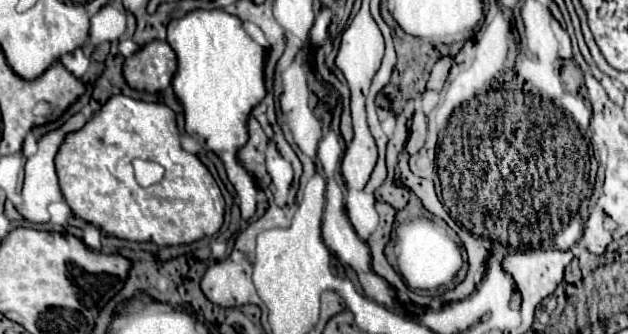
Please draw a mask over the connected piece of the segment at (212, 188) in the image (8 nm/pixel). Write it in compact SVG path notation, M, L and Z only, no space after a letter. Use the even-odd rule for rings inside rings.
M112 96L80 132L66 136L56 156L56 170L62 194L72 212L82 220L102 228L110 236L136 242L154 242L158 246L174 246L212 236L222 226L224 198L220 194L220 188L210 170L200 162L200 158L180 146L176 116L164 104L142 102L128 96ZM134 158L154 160L164 166L164 178L158 184L142 188L134 178Z

